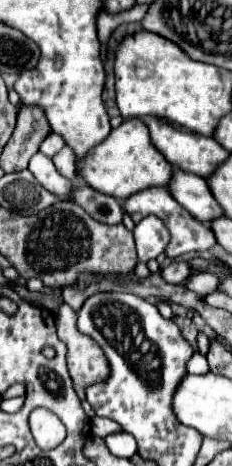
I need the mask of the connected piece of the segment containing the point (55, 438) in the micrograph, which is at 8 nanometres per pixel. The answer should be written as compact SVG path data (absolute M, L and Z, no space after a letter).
M35 409L29 417L29 425L35 443L41 449L53 449L67 437L65 425L47 409Z

